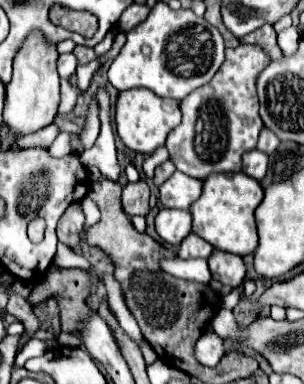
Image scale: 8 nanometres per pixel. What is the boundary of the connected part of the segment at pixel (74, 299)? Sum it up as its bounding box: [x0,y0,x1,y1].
[28,269,92,331]

